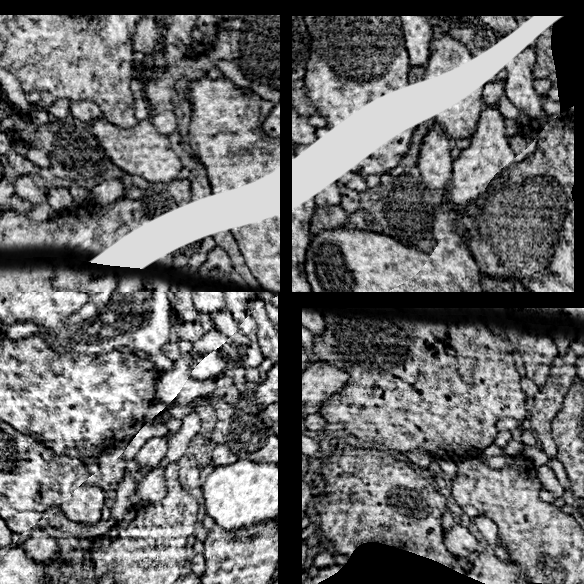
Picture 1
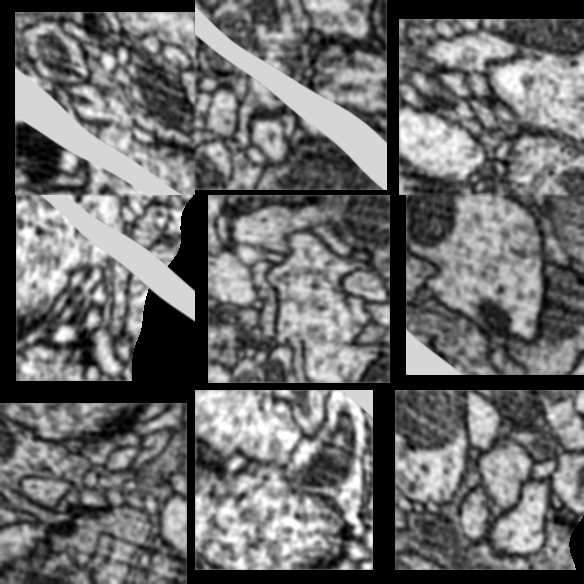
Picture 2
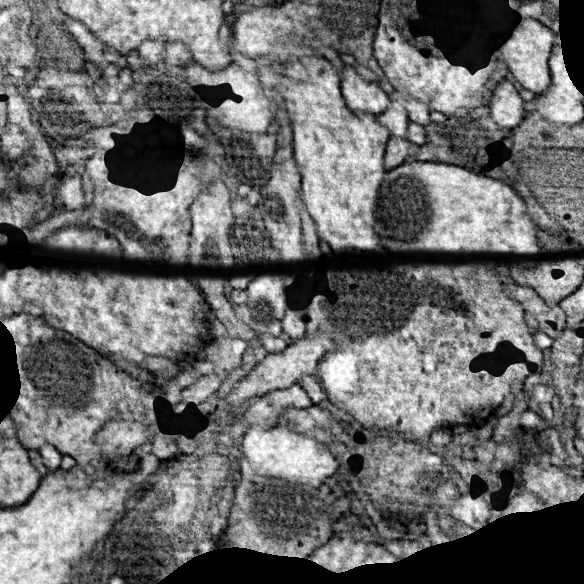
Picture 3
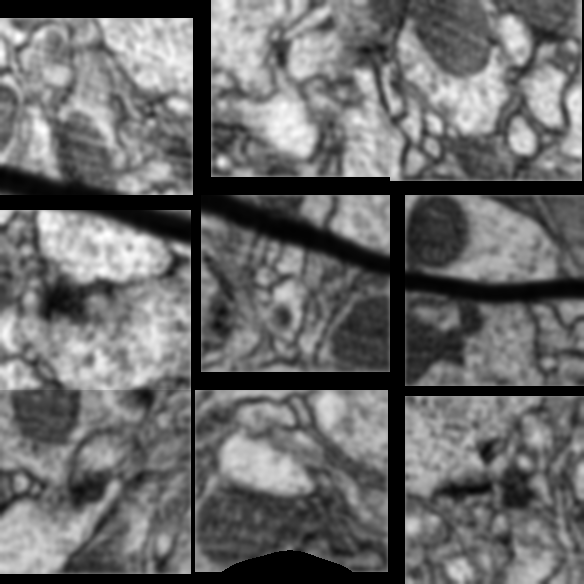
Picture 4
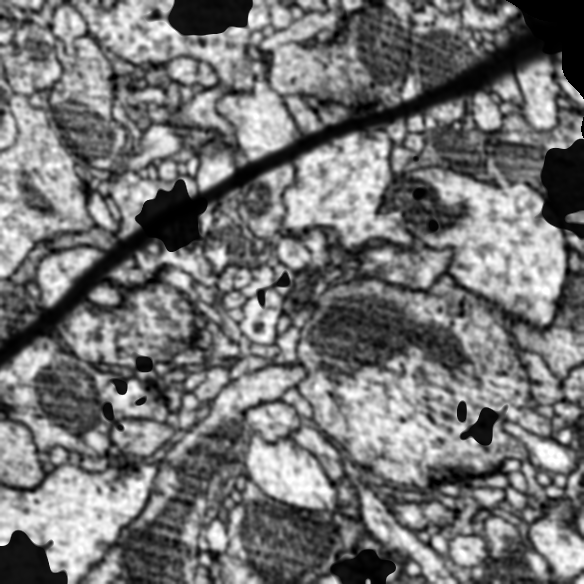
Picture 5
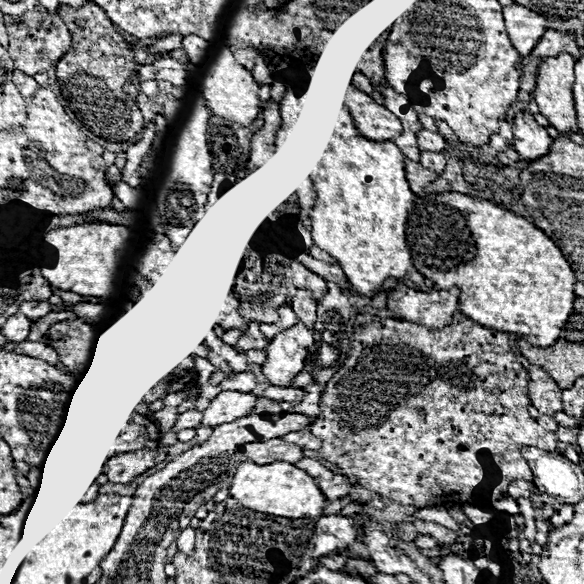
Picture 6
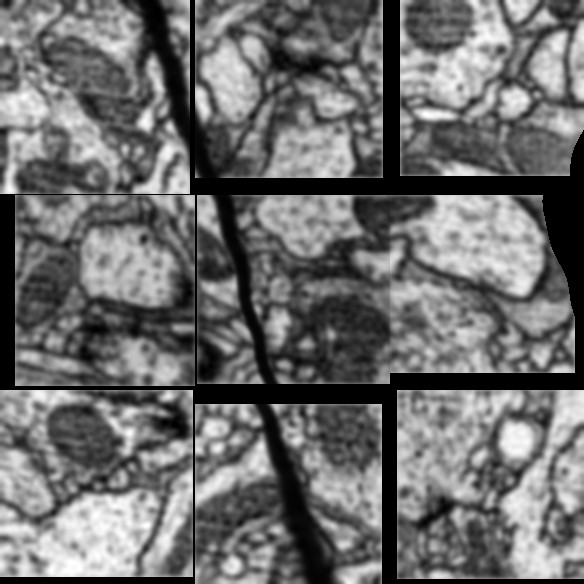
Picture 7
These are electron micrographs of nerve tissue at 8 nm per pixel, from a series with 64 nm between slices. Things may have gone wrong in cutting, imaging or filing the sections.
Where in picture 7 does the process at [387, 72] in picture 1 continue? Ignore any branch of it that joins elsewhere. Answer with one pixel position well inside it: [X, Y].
[441, 40]

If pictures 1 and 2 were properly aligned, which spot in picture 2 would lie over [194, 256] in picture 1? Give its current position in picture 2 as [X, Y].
[264, 351]

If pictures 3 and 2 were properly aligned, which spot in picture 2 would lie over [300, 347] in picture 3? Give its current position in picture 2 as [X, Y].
[470, 41]

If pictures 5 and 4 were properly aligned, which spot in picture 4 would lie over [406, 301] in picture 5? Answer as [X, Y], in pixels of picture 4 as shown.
[434, 311]

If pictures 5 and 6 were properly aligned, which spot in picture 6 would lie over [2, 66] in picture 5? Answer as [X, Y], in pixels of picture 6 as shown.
[5, 39]

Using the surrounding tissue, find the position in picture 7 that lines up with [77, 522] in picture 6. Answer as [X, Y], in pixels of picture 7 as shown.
[108, 516]

